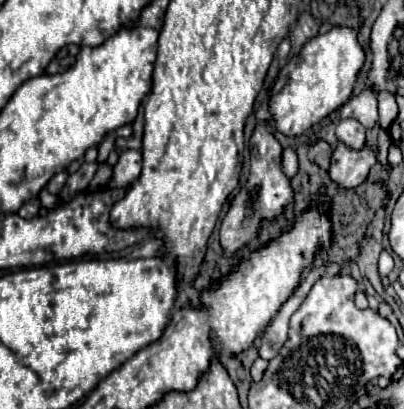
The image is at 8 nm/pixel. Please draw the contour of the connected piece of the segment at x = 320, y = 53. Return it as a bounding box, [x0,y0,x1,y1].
[269,26,365,136]

